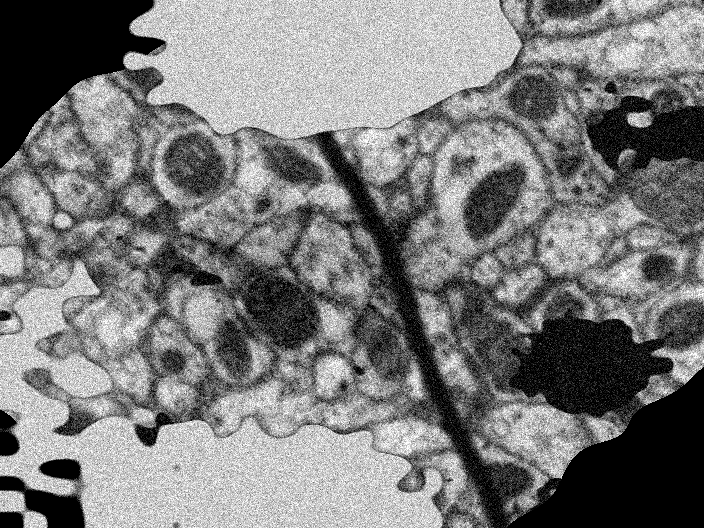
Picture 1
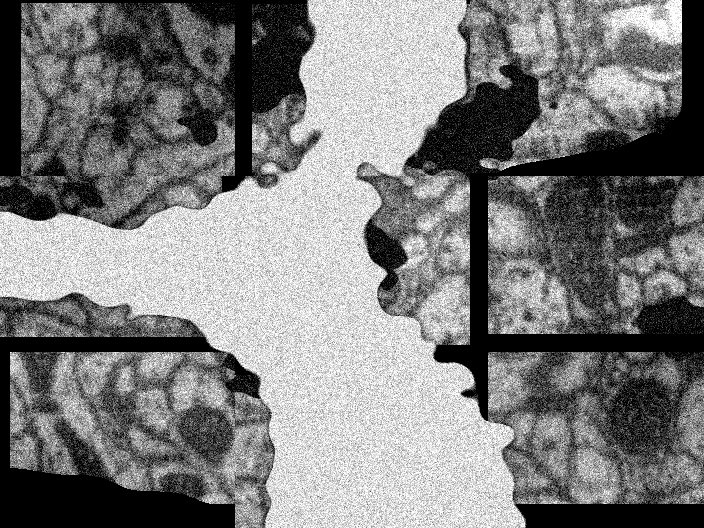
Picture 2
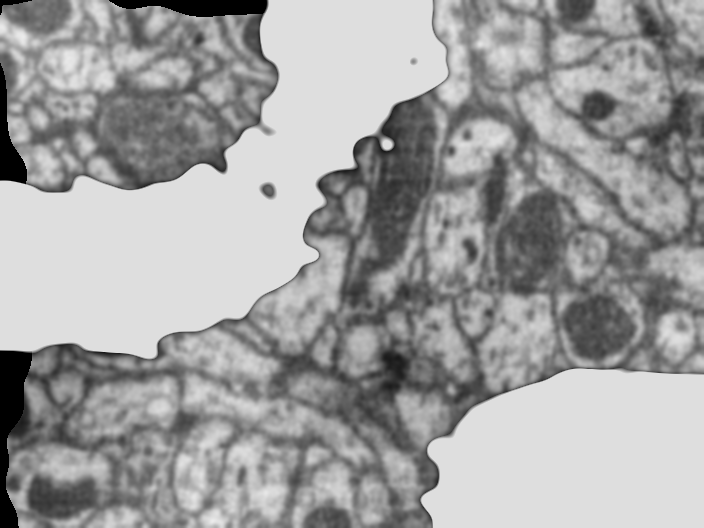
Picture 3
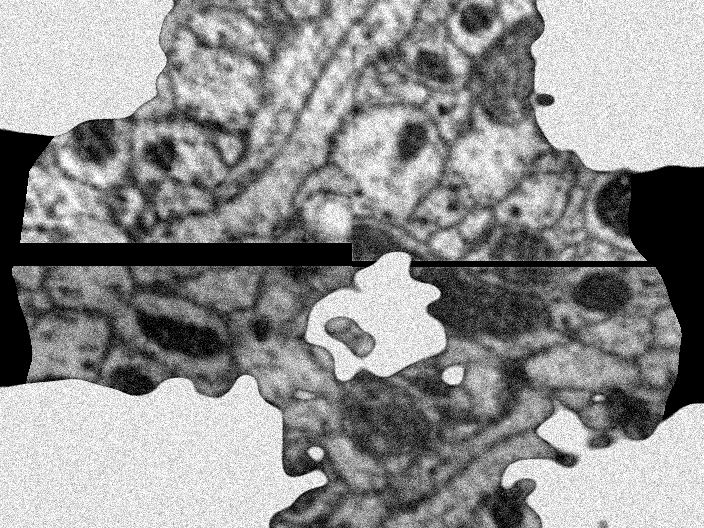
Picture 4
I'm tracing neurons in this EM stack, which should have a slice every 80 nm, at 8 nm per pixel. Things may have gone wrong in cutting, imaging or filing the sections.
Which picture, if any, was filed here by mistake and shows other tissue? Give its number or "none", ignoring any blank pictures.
none

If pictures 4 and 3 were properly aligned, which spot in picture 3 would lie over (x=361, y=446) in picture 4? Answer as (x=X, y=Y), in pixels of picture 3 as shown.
(x=558, y=261)

